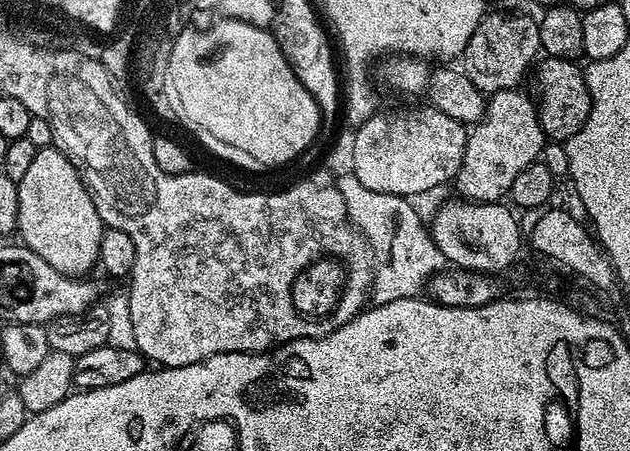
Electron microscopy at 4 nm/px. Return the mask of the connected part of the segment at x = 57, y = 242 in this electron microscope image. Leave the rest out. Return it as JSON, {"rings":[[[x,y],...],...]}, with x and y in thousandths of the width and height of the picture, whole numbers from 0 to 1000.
{"rings":[[[79,326],[60,330],[43,388],[27,404],[27,439],[30,441],[30,468],[27,470],[25,514],[33,517],[32,541],[43,545],[62,574],[81,583],[87,601],[94,601],[102,614],[133,616],[156,585],[157,539],[163,501],[157,468],[151,468],[151,450],[144,441],[141,421],[129,397],[124,368],[117,366],[95,330]]]}

